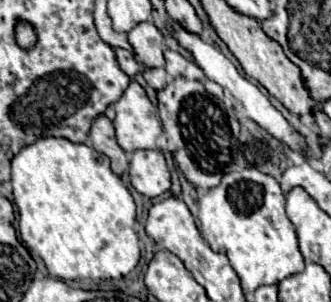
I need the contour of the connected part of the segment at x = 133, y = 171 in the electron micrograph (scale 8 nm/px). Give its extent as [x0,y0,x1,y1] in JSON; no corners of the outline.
[128,151,170,197]

